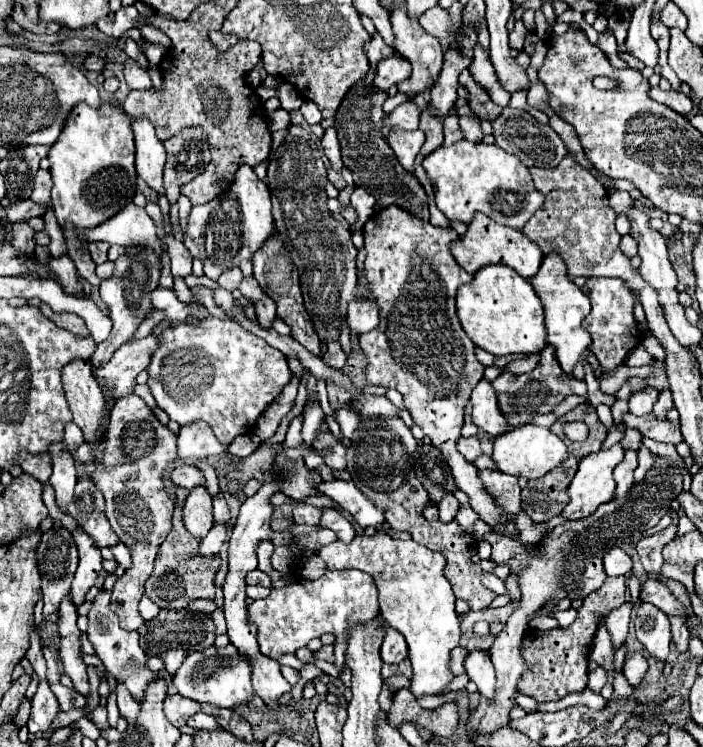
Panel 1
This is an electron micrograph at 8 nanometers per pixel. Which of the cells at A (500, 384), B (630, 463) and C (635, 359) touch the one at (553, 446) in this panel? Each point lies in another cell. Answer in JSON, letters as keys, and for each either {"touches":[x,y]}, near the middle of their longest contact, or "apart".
{"A":{"touches":[518,426]},"B":"apart","C":"apart"}

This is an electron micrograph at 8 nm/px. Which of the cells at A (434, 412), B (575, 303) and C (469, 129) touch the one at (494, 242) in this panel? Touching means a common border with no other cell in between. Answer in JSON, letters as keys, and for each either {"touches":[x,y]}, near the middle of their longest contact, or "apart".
{"A":{"touches":[456,260]},"B":{"touches":[538,267]},"C":"apart"}

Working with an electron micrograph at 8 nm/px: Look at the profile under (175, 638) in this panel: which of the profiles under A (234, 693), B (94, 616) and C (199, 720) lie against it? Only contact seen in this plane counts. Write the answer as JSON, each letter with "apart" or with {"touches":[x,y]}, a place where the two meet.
{"A":{"touches":[188,653]},"B":{"touches":[140,643]},"C":"apart"}

